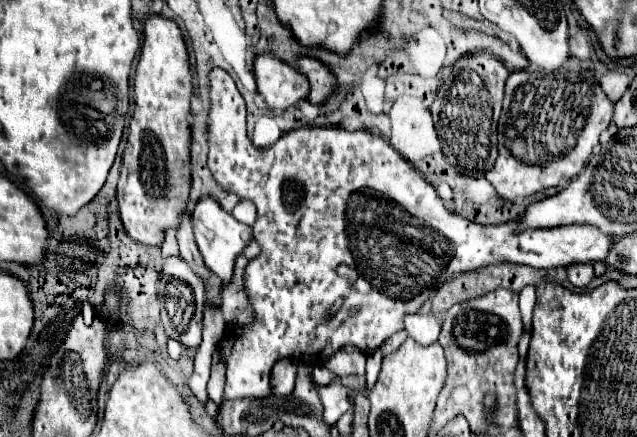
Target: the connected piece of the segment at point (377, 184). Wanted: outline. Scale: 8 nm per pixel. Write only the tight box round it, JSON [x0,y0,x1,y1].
[207,68,611,398]

